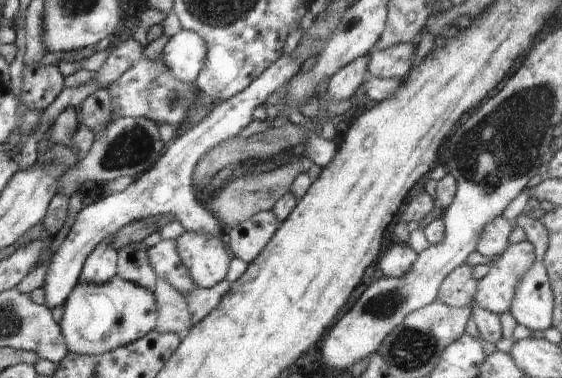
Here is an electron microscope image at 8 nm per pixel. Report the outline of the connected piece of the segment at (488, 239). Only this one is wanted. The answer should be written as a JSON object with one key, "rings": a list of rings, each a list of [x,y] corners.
{"rings":[[[497,216],[483,226],[475,250],[488,258],[488,261],[500,256],[509,245],[508,236],[512,232],[514,221],[506,220],[502,216]]]}

